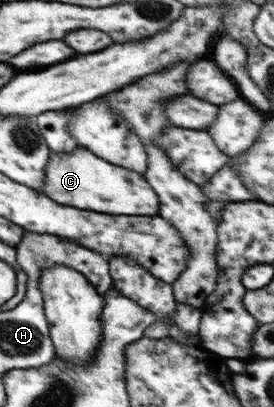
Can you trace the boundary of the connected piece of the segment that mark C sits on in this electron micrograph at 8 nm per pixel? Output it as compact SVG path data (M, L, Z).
M74 148L71 152L51 151L46 163L44 185L40 194L56 203L76 209L112 215L158 216L159 195L150 187L145 176L102 159L88 148Z

